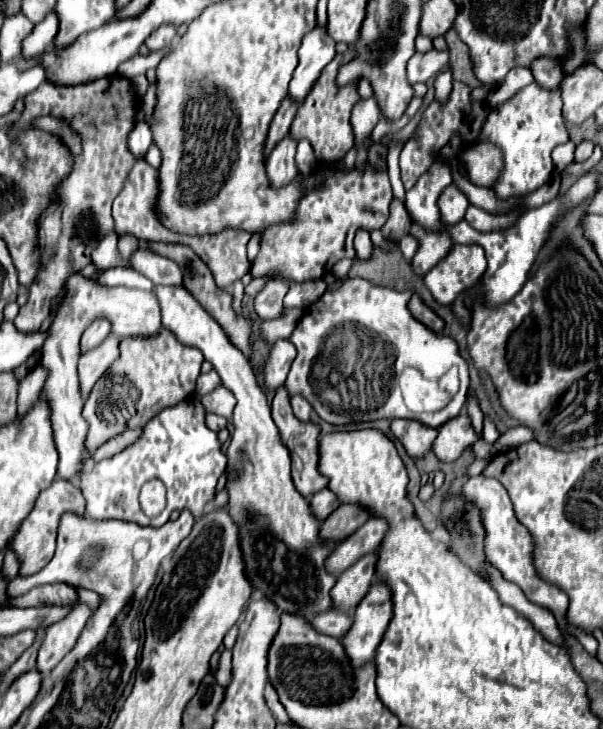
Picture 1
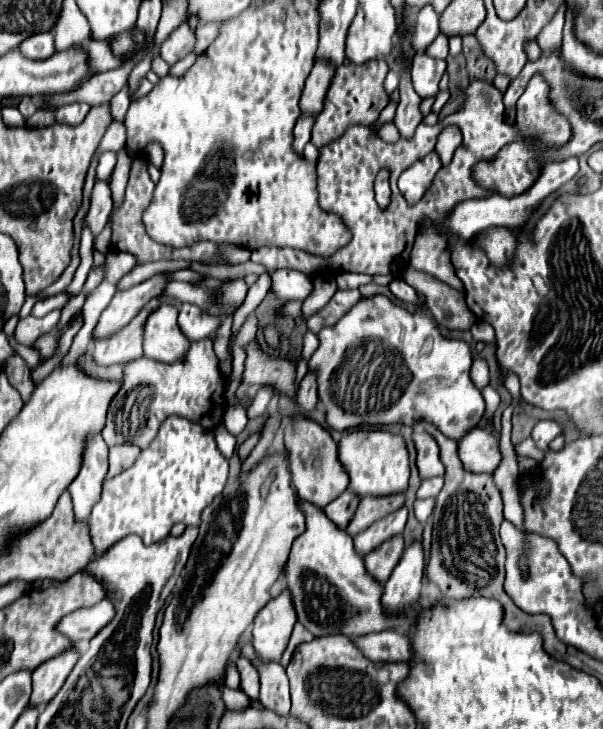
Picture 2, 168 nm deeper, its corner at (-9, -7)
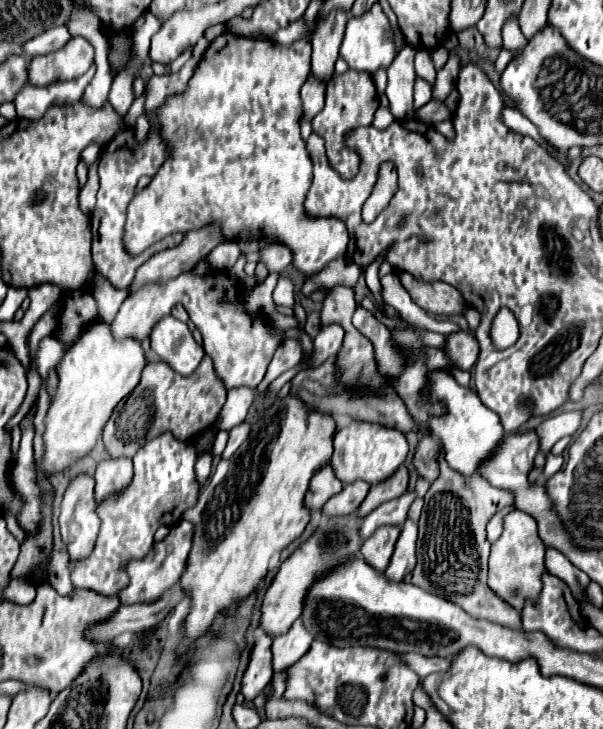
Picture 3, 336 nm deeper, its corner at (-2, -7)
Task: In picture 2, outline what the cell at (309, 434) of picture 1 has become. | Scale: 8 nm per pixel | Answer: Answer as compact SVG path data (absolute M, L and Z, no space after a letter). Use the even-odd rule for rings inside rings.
M293 414L287 418L287 426L285 426L283 434L285 434L285 450L287 450L287 458L289 458L289 468L291 468L291 476L293 476L291 484L303 500L313 502L319 508L323 508L325 504L329 504L331 500L335 500L339 494L343 494L347 490L349 476L347 476L347 472L343 472L345 468L341 466L341 462L337 458L335 440L323 426L319 426L317 422L313 422L307 416ZM317 452L321 454L321 460L323 460L321 470L313 468L313 460L315 460Z

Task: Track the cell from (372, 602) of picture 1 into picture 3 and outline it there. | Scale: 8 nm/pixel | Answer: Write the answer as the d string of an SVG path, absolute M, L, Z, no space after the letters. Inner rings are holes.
M408 518L402 524L400 538L396 542L390 564L384 572L386 578L400 582L408 572L412 572L412 568L416 566L416 536L418 536L418 526Z

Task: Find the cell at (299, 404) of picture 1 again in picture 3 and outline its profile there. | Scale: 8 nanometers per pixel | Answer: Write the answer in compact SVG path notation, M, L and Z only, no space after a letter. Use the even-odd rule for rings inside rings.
M328 324L322 326L318 336L314 338L314 356L312 356L312 368L322 364L330 354L336 354L340 350L340 344L344 340L344 330L340 324Z

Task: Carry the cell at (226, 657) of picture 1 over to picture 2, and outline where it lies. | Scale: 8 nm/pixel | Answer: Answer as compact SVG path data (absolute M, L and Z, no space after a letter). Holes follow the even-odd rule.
M247 658L237 660L237 670L241 674L241 690L249 698L257 698L259 696L259 674L257 674L257 670L251 666L251 662Z

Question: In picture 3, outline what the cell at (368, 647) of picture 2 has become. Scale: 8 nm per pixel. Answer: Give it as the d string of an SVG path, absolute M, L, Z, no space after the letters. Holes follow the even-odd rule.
M402 654L402 660L424 680L426 676L434 674L434 672L444 672L450 668L450 660L446 658L426 658L426 656L418 656L418 654Z

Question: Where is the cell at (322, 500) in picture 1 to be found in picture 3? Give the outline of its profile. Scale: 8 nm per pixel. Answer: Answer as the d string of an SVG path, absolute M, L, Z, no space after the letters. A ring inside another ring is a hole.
M360 480L360 482L356 482L356 484L344 486L340 494L332 496L332 498L324 504L322 512L324 512L326 516L348 516L348 514L352 514L352 512L362 504L362 500L366 498L368 488L370 488L370 484L364 484L364 480Z

